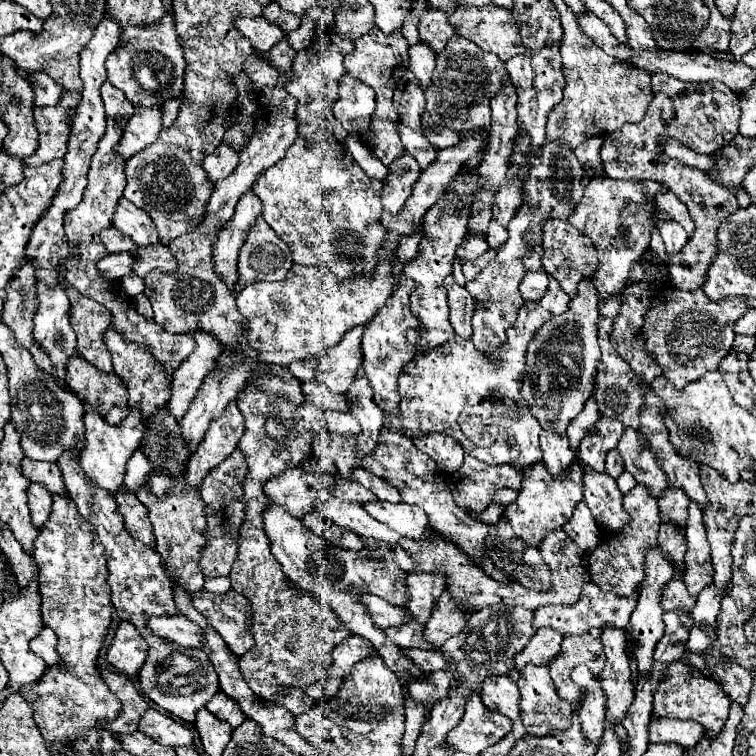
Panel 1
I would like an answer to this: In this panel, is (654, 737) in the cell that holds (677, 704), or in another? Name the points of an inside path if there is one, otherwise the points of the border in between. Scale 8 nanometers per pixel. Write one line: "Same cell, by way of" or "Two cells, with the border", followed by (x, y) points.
Two cells, with the border (653, 715), (662, 718), (696, 721), (697, 723), (699, 723), (699, 725), (701, 725), (701, 727), (703, 727), (703, 738)

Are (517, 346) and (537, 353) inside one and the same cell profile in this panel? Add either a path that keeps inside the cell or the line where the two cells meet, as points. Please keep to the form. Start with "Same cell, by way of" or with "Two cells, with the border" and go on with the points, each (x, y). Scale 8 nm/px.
Two cells, with the border (529, 407), (521, 393), (524, 385), (528, 344), (535, 336), (535, 333), (547, 321), (566, 313), (568, 308)

